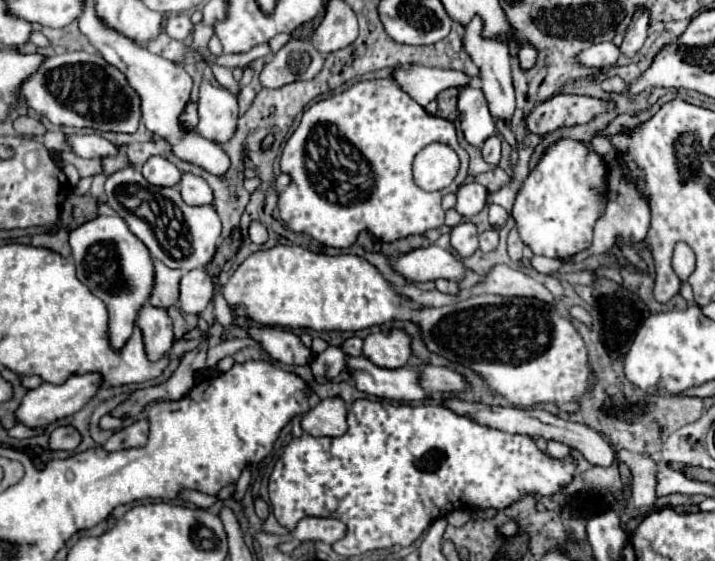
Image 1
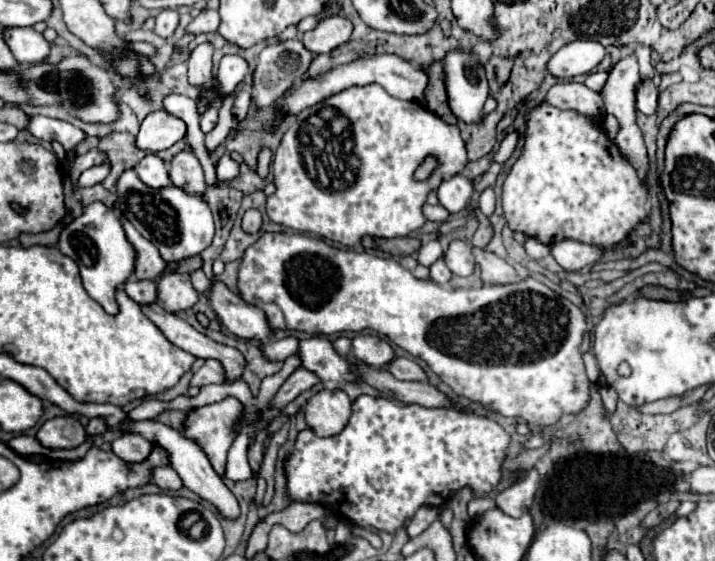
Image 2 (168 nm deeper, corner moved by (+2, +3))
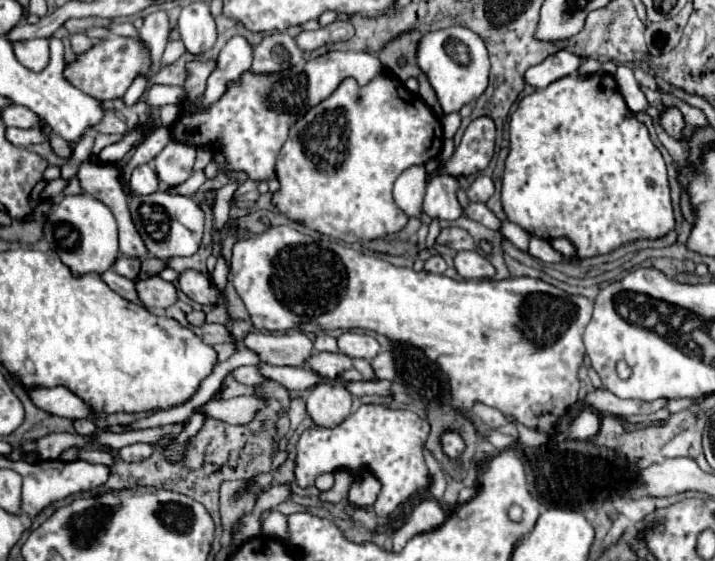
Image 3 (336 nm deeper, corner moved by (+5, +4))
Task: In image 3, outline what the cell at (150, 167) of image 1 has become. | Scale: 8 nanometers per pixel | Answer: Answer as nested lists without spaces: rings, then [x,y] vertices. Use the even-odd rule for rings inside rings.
[[[145,163],[145,165],[139,165],[133,175],[131,175],[131,181],[129,181],[129,187],[133,191],[137,191],[139,195],[151,195],[159,189],[159,179],[157,179],[157,173],[155,169]]]

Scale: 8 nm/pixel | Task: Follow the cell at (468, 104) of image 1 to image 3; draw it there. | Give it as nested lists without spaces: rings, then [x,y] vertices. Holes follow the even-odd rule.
[[[449,27],[425,35],[419,43],[417,63],[421,71],[429,77],[445,115],[459,113],[463,105],[473,103],[487,89],[487,73],[489,73],[487,49],[481,37],[469,31],[467,27]]]

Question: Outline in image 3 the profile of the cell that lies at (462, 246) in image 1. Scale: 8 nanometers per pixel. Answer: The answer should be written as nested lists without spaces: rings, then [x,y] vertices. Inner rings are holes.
[[[459,251],[453,259],[453,265],[463,279],[483,279],[493,277],[495,273],[493,265],[477,251]]]

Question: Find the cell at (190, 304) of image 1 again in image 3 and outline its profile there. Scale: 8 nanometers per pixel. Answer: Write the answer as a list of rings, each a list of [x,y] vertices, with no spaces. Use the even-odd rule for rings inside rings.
[[[159,275],[147,277],[135,283],[141,303],[155,311],[155,309],[167,309],[177,301],[177,287],[169,281],[163,281]]]

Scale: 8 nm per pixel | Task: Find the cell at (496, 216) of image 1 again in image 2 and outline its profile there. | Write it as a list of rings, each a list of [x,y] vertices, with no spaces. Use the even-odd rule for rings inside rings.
[[[486,188],[482,194],[480,194],[480,210],[482,210],[482,214],[484,216],[488,216],[488,214],[492,214],[494,212],[494,202],[496,202],[496,198],[494,198],[494,190],[492,188]]]

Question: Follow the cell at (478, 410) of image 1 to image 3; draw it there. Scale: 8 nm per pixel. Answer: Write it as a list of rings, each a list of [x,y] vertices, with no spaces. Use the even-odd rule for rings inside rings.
[[[315,353],[307,367],[317,371],[325,379],[343,381],[375,381],[373,367],[367,359],[353,359],[343,353]]]

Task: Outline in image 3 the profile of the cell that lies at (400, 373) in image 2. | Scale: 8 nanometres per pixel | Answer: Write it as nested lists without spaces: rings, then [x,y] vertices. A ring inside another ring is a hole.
[[[381,351],[373,361],[371,361],[373,369],[375,369],[375,375],[377,379],[387,379],[387,381],[393,381],[397,371],[395,371],[395,361],[393,361],[393,355],[389,351]]]

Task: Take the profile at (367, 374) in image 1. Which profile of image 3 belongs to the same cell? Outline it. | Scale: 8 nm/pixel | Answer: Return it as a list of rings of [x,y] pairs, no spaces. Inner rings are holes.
[[[249,333],[243,343],[257,351],[263,363],[271,365],[307,367],[307,361],[313,355],[313,341],[305,333]]]

